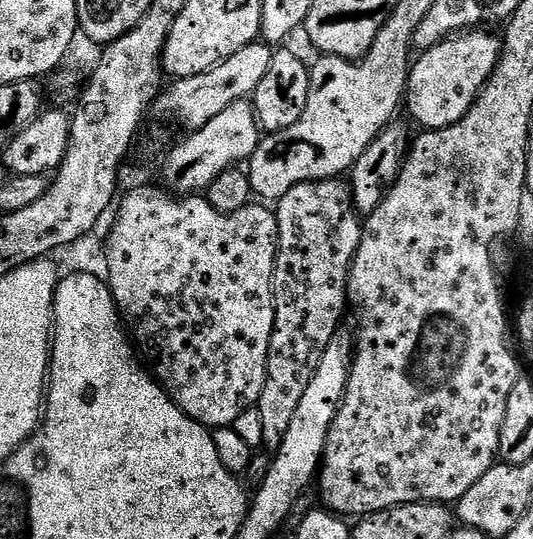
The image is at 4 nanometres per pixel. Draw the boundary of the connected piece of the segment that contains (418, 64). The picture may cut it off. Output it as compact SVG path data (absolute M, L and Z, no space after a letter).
M477 31L468 37L451 37L444 43L436 43L430 51L420 52L412 60L403 107L405 111L409 110L418 128L438 131L455 125L469 112L478 91L485 88L486 81L497 67L502 40L498 36L496 39L493 35L481 33Z

